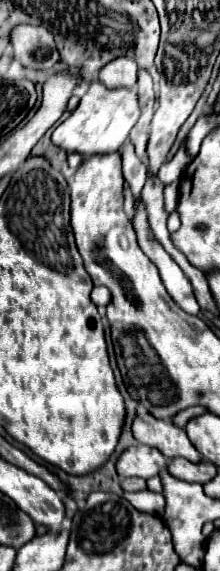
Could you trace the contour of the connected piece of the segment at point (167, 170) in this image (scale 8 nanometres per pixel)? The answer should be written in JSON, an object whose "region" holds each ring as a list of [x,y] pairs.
{"region":[[[180,147],[178,153],[174,155],[174,159],[162,165],[160,169],[160,180],[166,185],[180,181],[190,161],[192,161],[192,159],[188,159],[188,151],[184,151],[184,147]]]}

